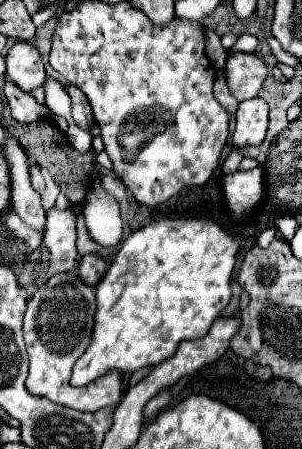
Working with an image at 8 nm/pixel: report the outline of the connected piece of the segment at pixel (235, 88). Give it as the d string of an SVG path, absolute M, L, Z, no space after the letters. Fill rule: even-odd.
M236 52L226 60L226 84L232 96L242 102L250 100L258 94L264 78L266 78L266 64L248 52Z

